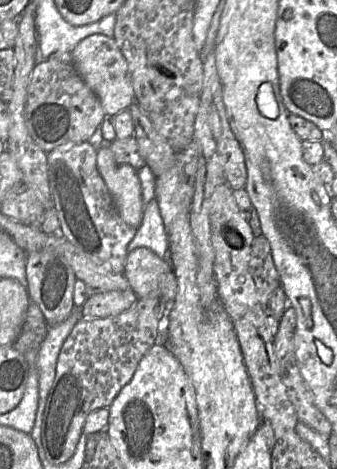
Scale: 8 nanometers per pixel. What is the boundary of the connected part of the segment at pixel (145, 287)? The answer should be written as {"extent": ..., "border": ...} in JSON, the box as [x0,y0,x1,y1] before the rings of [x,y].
{"extent":[123,248,178,309],"border":[[[137,248],[127,255],[123,276],[138,299],[145,298],[152,292],[159,290],[167,302],[167,309],[173,307],[178,284],[169,259],[160,258],[147,248]]]}

